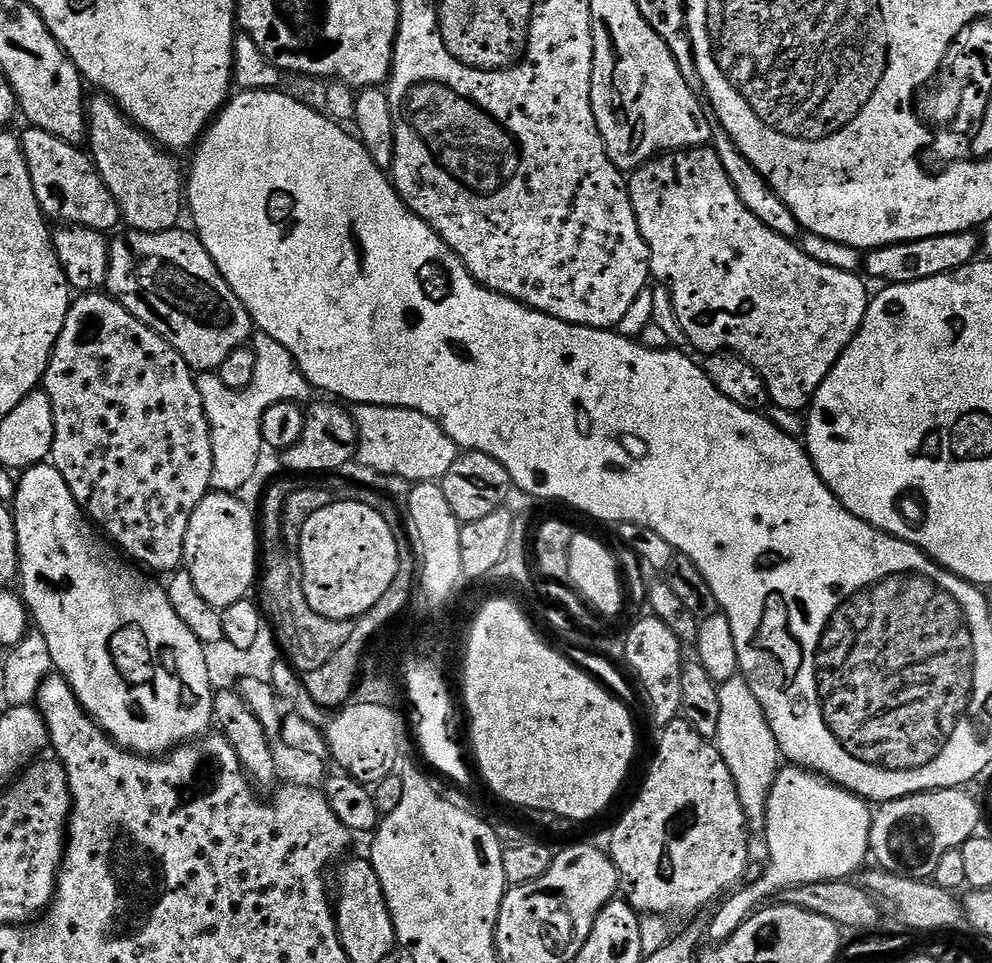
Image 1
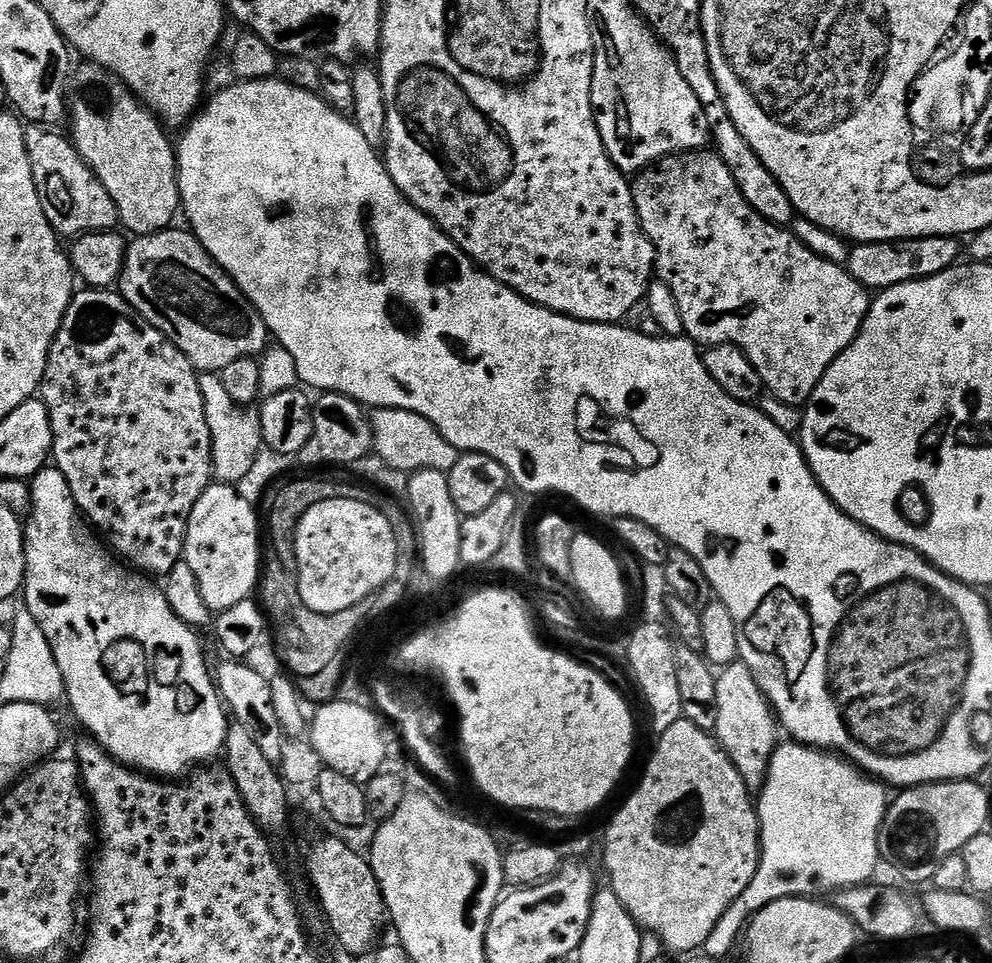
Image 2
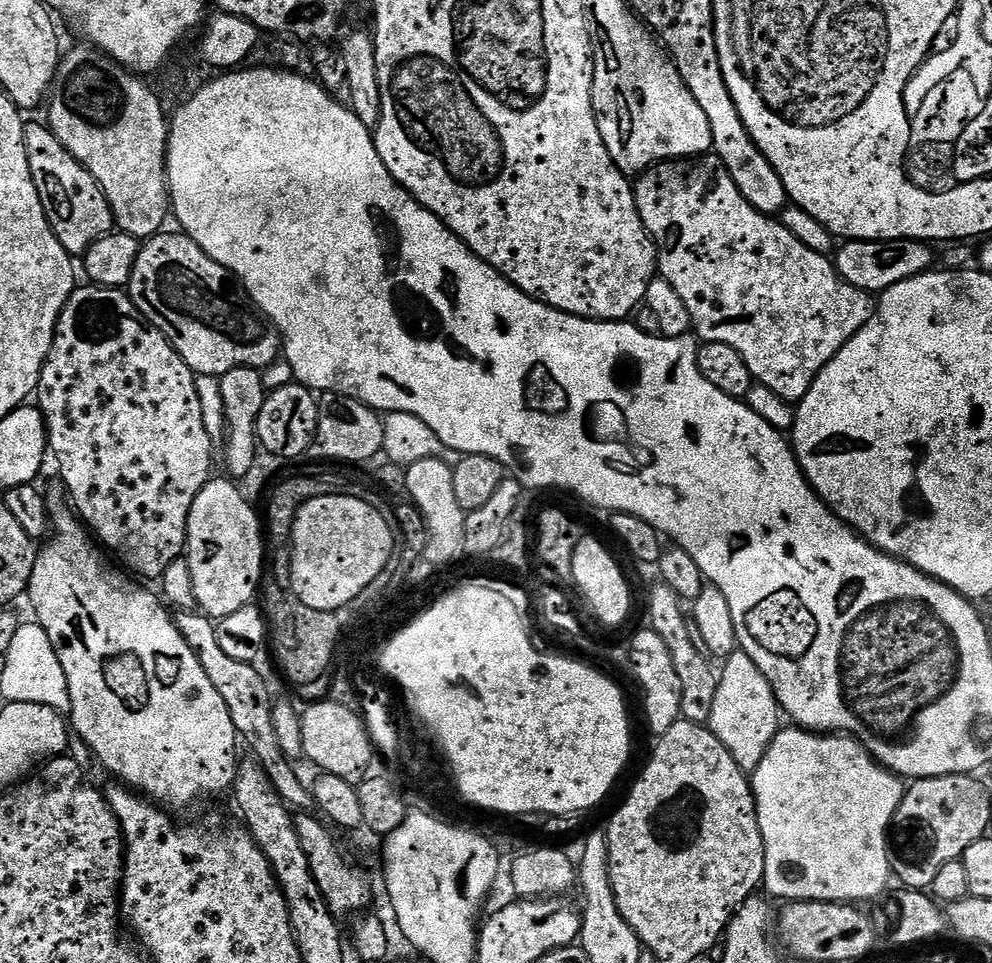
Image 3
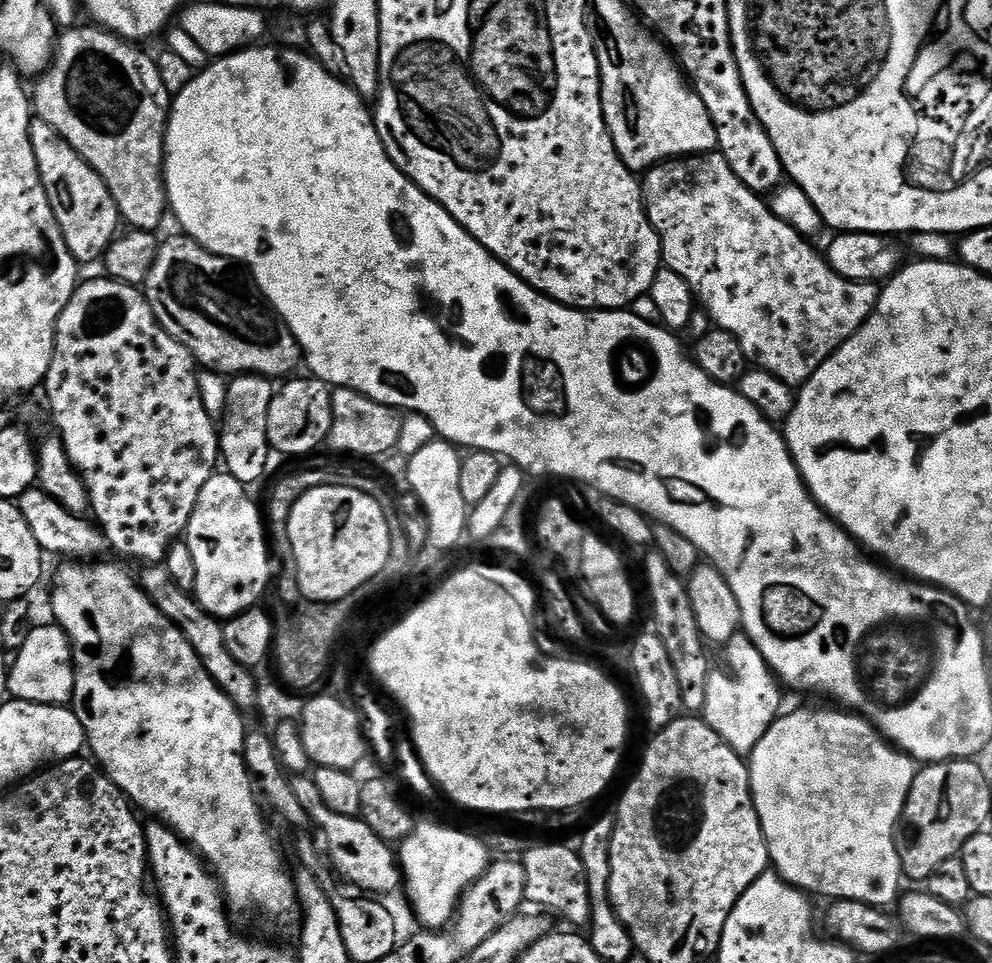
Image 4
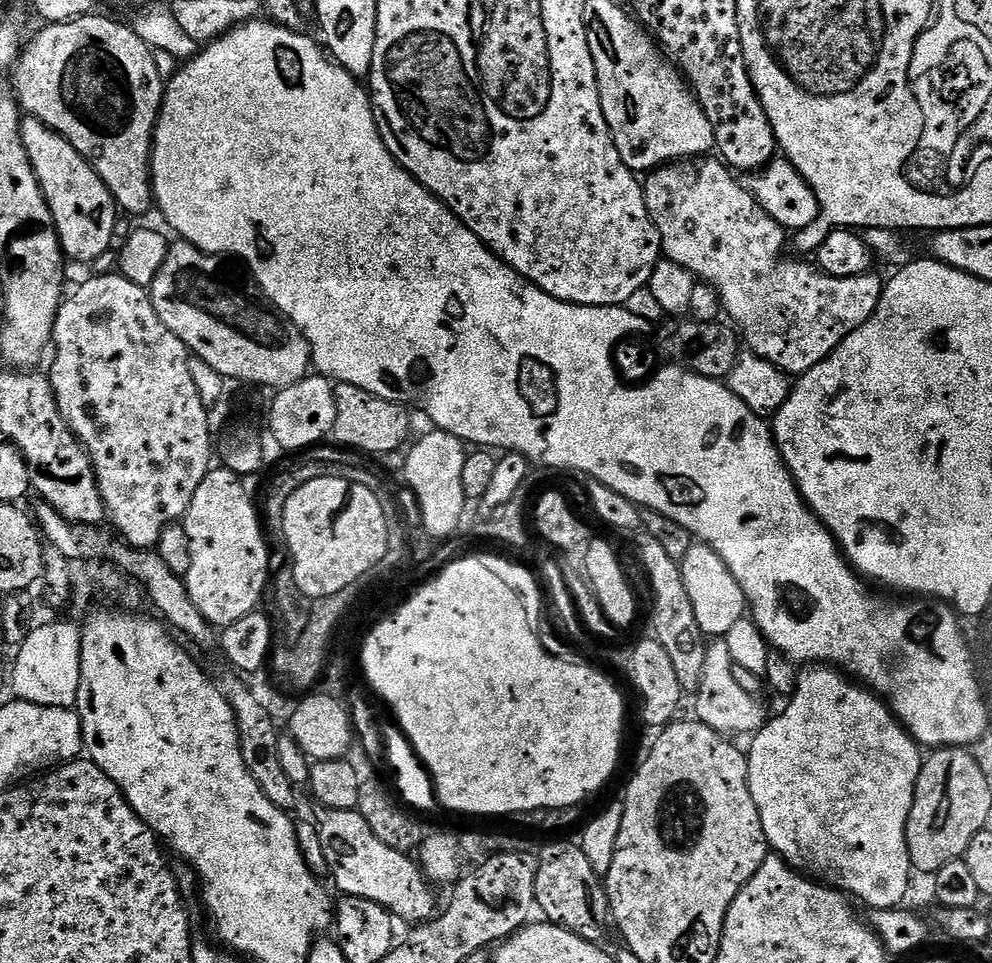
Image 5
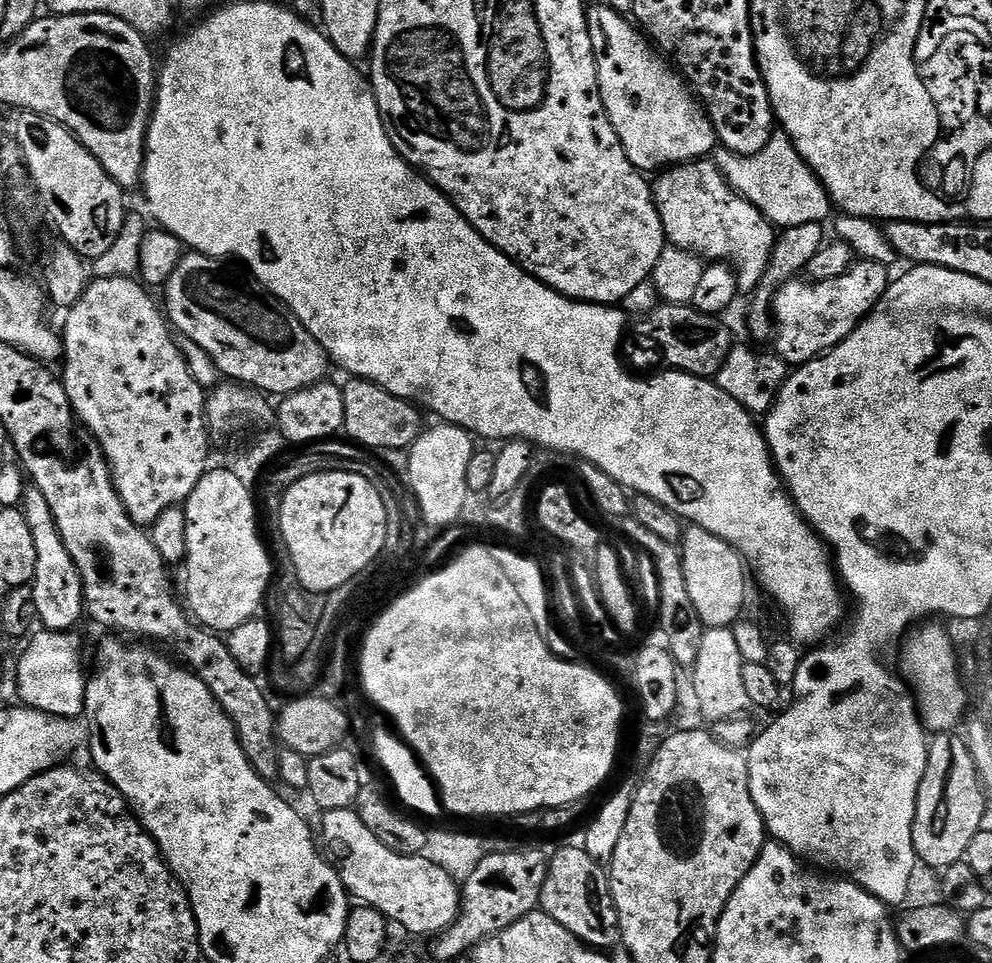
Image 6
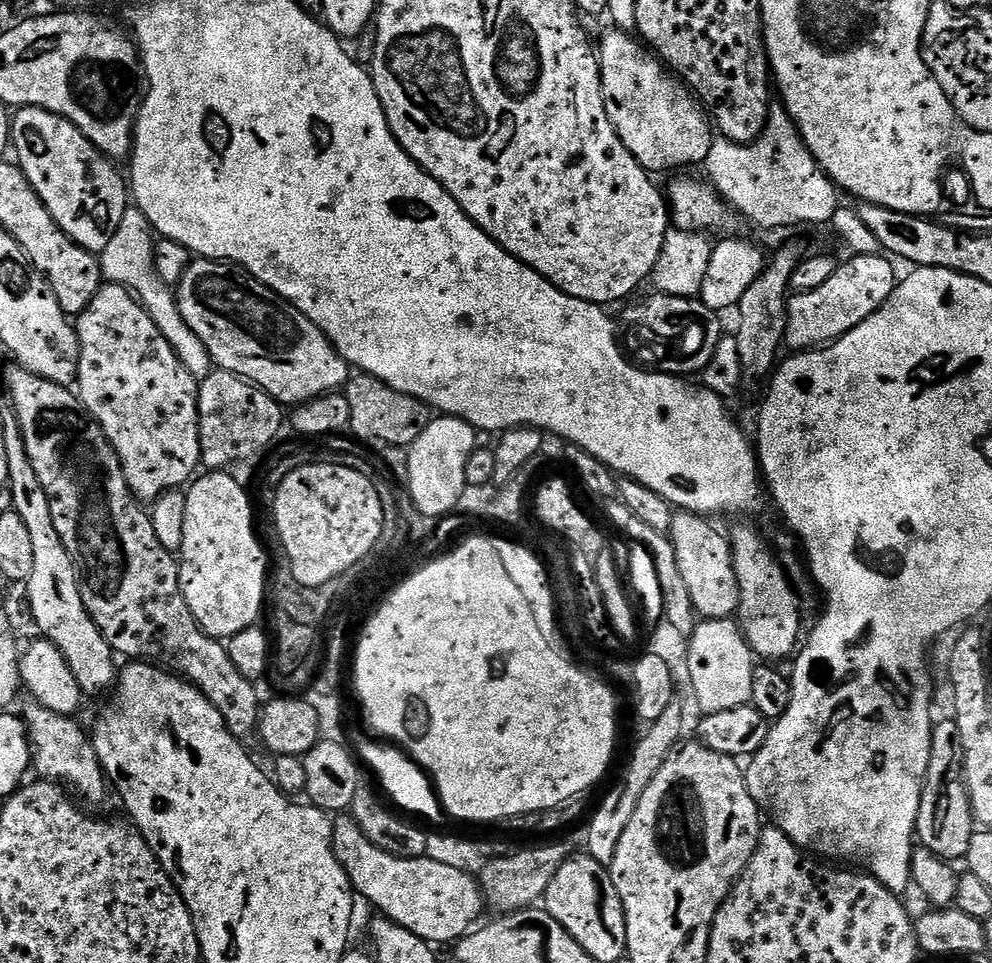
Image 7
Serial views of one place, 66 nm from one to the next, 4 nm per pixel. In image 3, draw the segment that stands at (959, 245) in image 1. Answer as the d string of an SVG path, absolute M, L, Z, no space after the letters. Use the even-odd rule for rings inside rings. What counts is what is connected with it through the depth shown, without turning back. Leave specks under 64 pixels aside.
M848 240L834 256L836 271L848 284L869 294L882 294L892 285L920 276L933 267L933 248L919 240Z

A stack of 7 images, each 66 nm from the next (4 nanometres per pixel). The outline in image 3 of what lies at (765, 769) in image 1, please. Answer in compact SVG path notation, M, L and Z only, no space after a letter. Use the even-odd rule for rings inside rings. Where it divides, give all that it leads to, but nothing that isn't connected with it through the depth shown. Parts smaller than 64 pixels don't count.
M736 676L732 681L719 681L710 721L713 734L728 747L734 762L738 762L738 766L746 774L755 772L765 748L782 727L782 712L777 705L775 692L767 682L761 683L759 692L756 689L757 677L752 676L745 680Z

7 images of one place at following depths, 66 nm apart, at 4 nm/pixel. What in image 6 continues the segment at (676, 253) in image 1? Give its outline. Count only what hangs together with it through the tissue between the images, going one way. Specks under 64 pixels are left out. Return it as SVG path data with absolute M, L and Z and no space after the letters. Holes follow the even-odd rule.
M711 159L671 165L652 184L652 197L662 218L667 243L708 262L729 265L741 289L751 290L762 278L776 244L777 229L746 198L742 198ZM876 261L853 263L848 272L832 281L805 282L797 278L772 299L774 352L789 366L799 366L838 346L872 312L890 283L890 268Z

